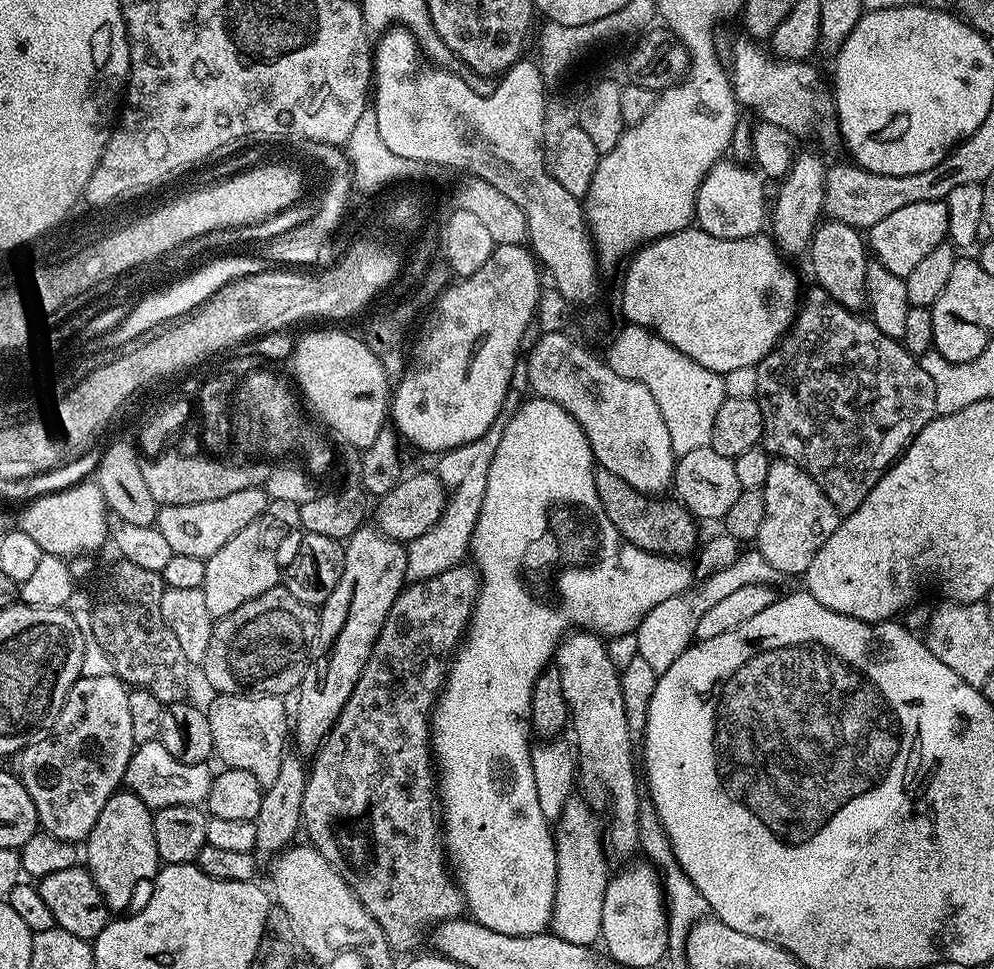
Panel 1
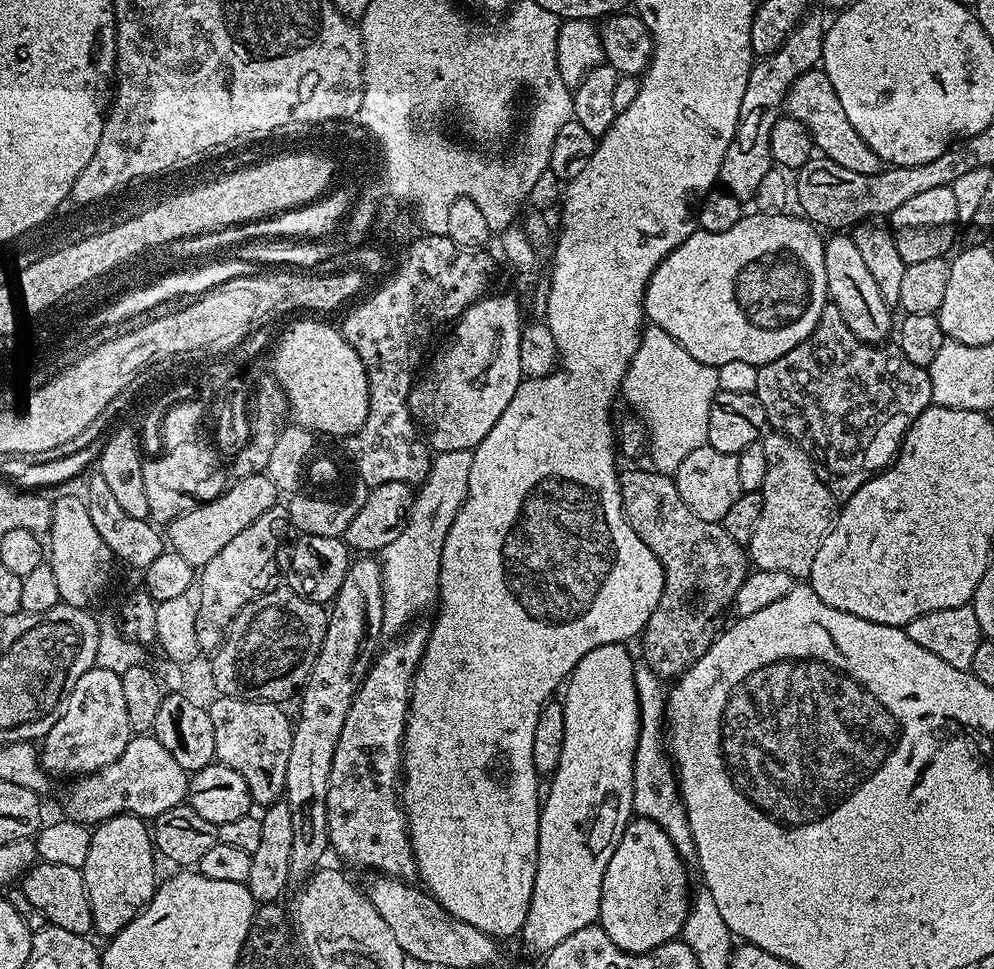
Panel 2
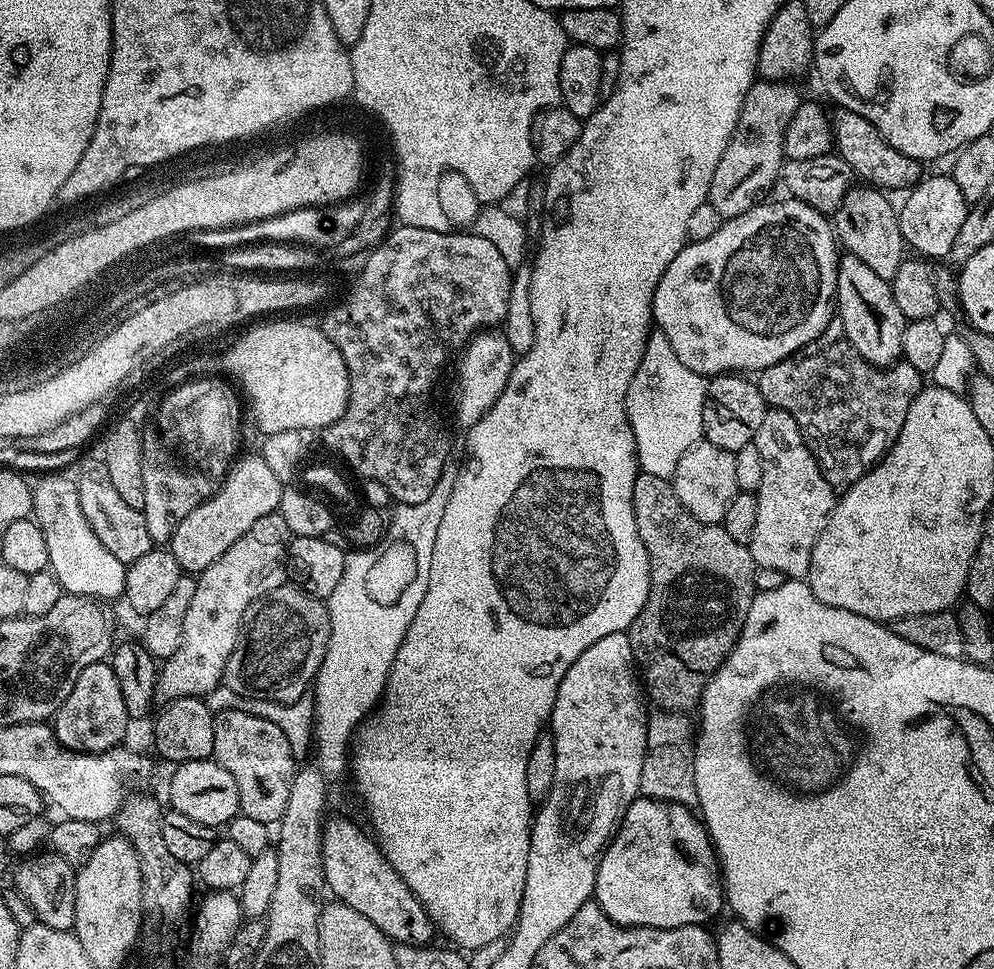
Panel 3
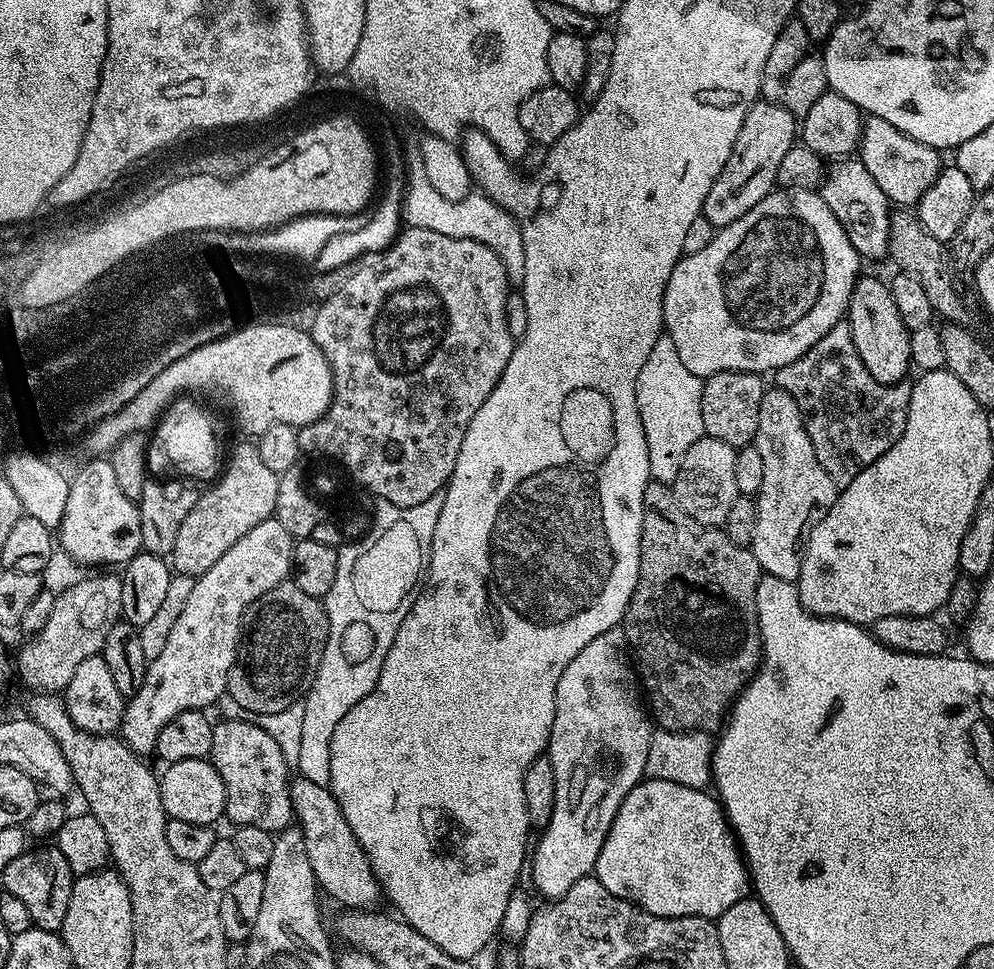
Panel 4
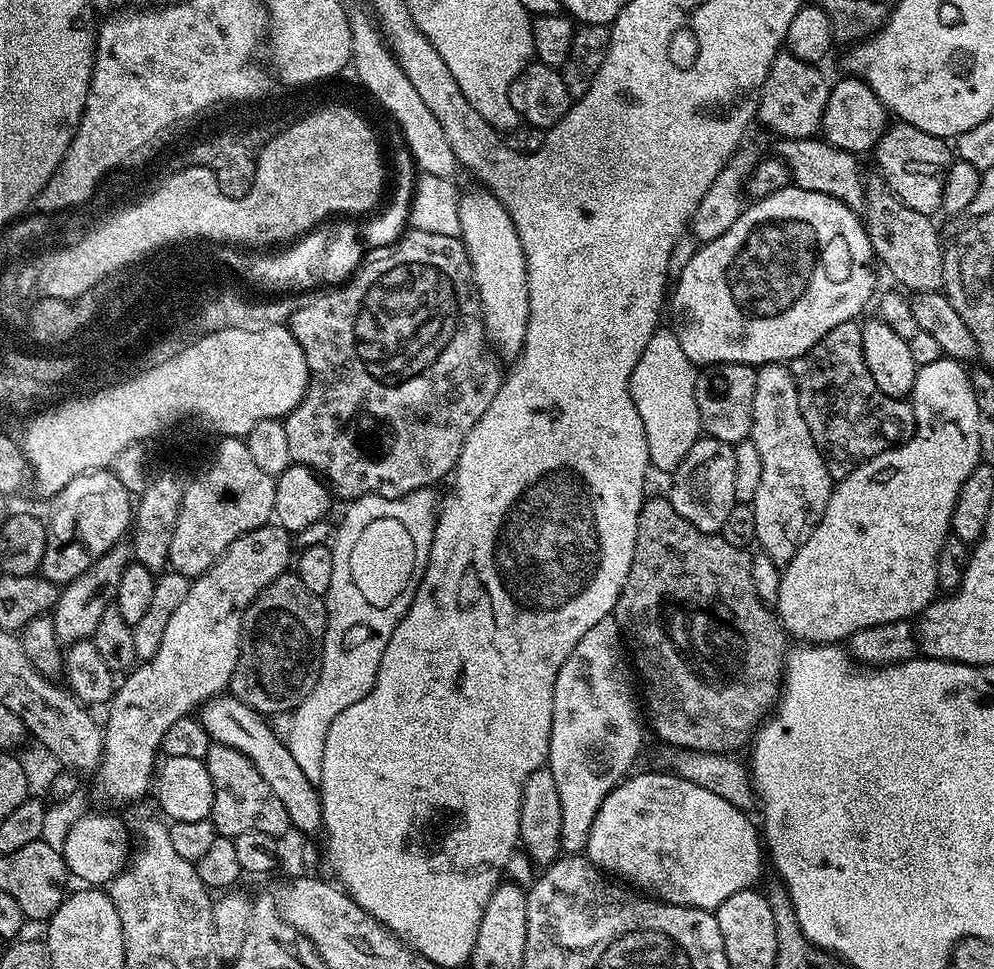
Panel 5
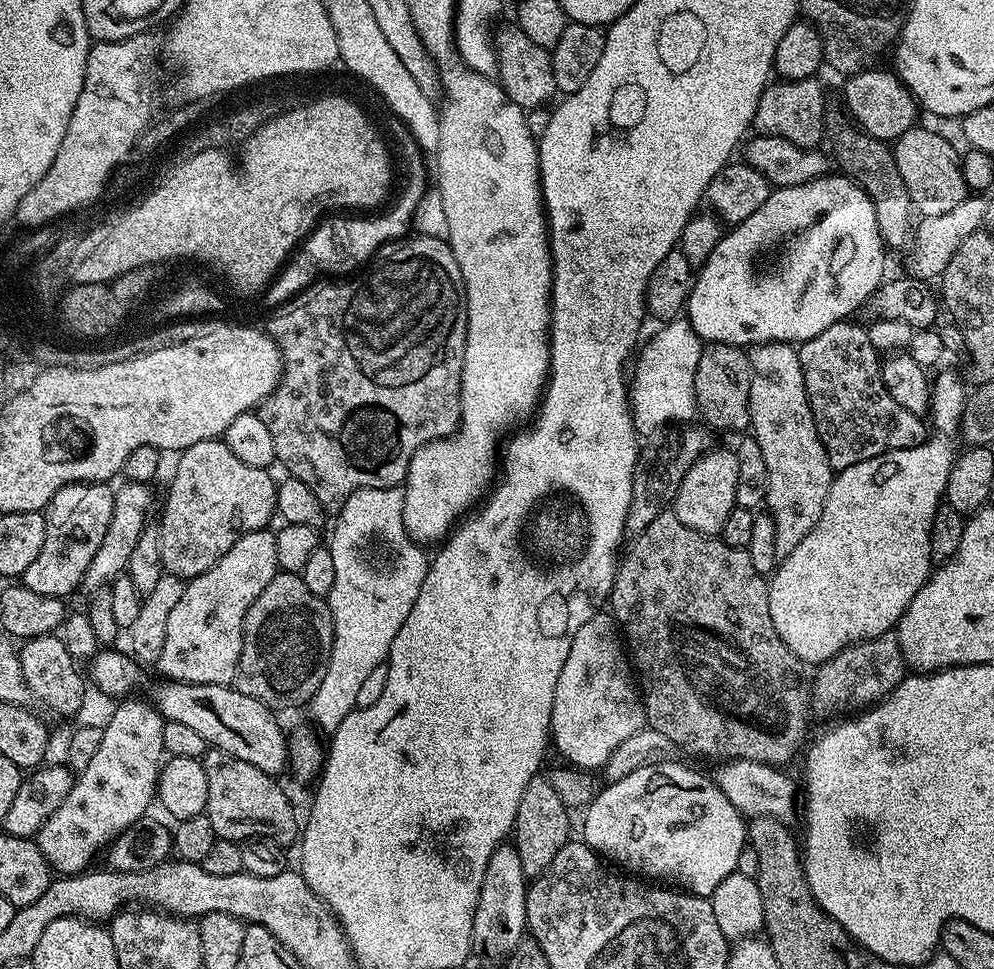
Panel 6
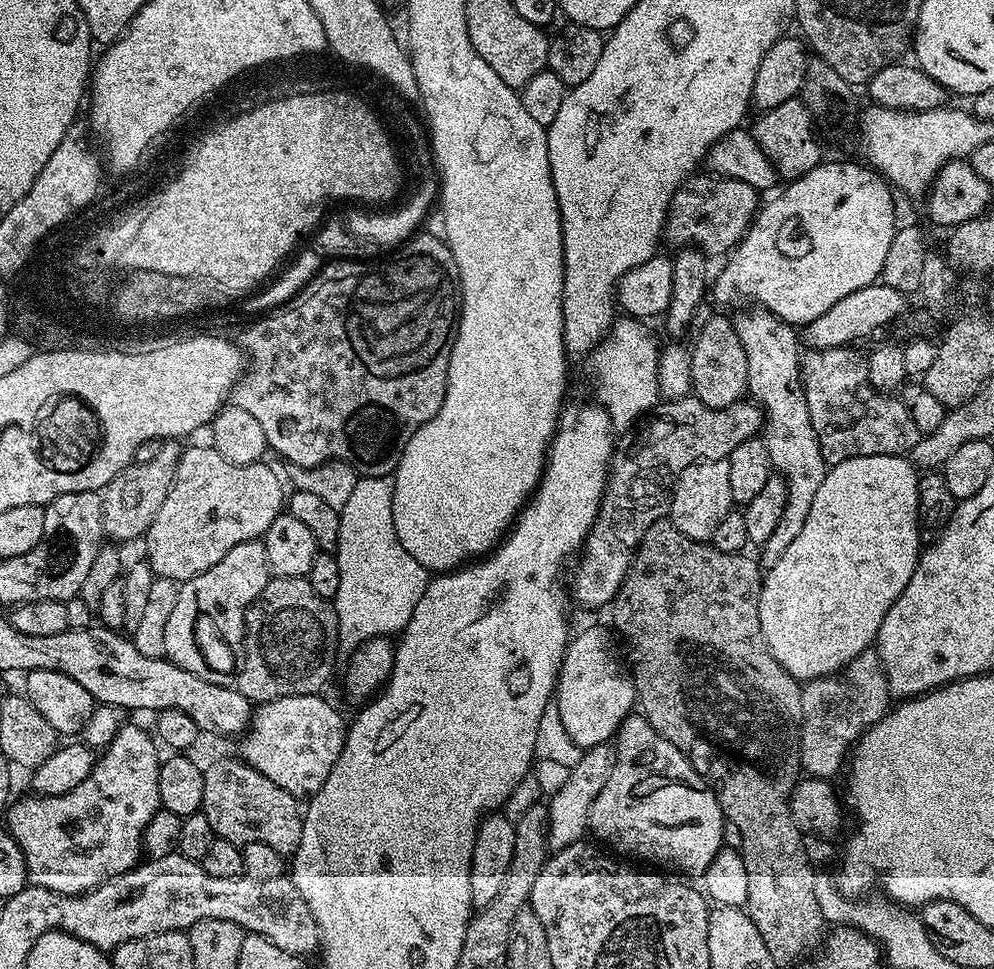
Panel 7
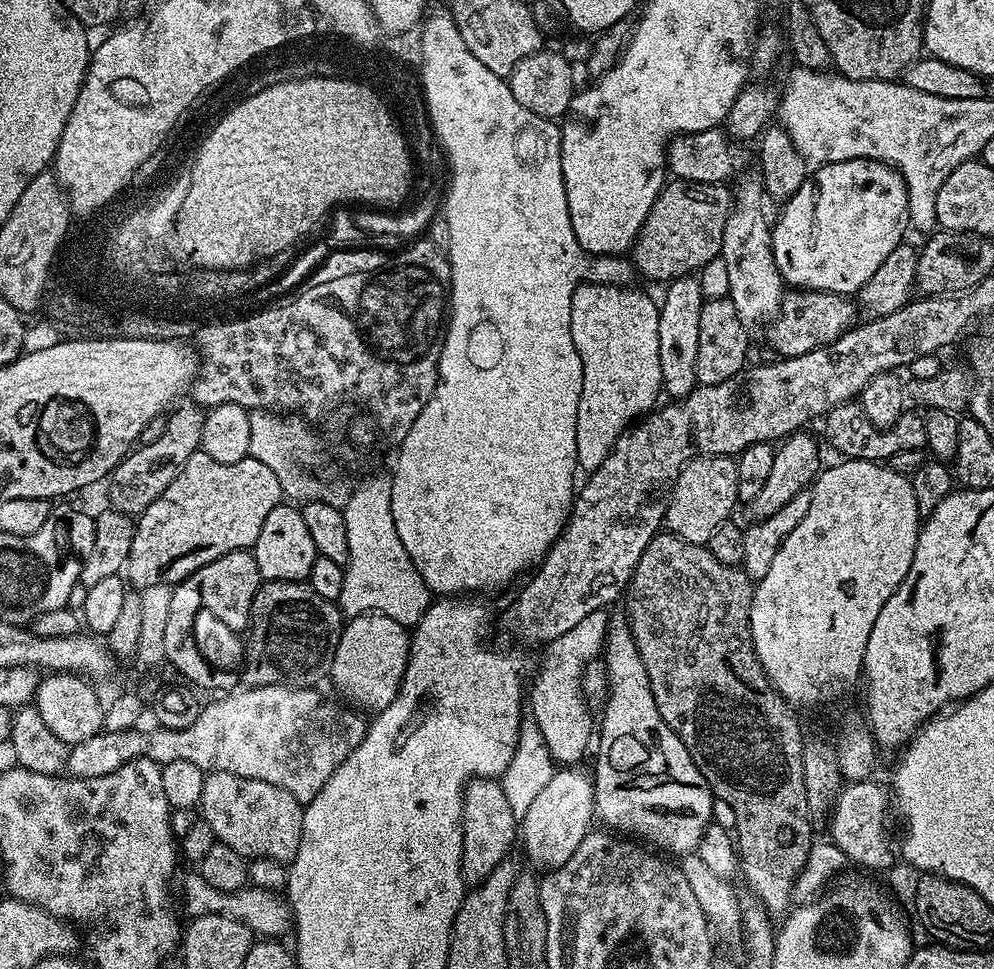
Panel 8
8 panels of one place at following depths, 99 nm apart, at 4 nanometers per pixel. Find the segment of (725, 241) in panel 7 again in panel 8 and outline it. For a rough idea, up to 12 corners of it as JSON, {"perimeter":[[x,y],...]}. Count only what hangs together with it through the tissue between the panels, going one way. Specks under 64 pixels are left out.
{"perimeter":[[673,179],[630,249],[667,282],[722,250],[734,192]]}

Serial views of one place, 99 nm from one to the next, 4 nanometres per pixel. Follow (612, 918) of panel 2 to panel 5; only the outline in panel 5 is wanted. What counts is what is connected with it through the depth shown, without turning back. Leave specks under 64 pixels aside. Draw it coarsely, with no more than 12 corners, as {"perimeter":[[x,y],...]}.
{"perimeter":[[668,770],[621,780],[588,861],[666,904],[757,883],[751,815]]}

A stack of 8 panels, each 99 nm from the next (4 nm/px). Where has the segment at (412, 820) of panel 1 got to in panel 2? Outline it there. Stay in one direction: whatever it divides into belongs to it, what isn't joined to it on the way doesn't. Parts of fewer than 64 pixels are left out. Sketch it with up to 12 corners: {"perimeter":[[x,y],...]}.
{"perimeter":[[429,625],[377,651],[326,790],[331,851],[411,881],[398,789]]}

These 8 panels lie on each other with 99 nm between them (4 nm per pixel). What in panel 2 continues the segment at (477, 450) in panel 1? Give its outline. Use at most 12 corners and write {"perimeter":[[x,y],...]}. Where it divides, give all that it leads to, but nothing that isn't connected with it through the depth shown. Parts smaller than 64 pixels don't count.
{"perimeter":[[471,451],[435,453],[408,525],[379,553],[384,632],[440,591]]}

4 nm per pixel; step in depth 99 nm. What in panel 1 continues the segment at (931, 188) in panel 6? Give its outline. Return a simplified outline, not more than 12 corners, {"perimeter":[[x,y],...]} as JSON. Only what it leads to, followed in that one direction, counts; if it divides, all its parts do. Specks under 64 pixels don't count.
{"perimeter":[[732,44],[737,105],[797,138],[836,140],[830,88],[812,62]]}

